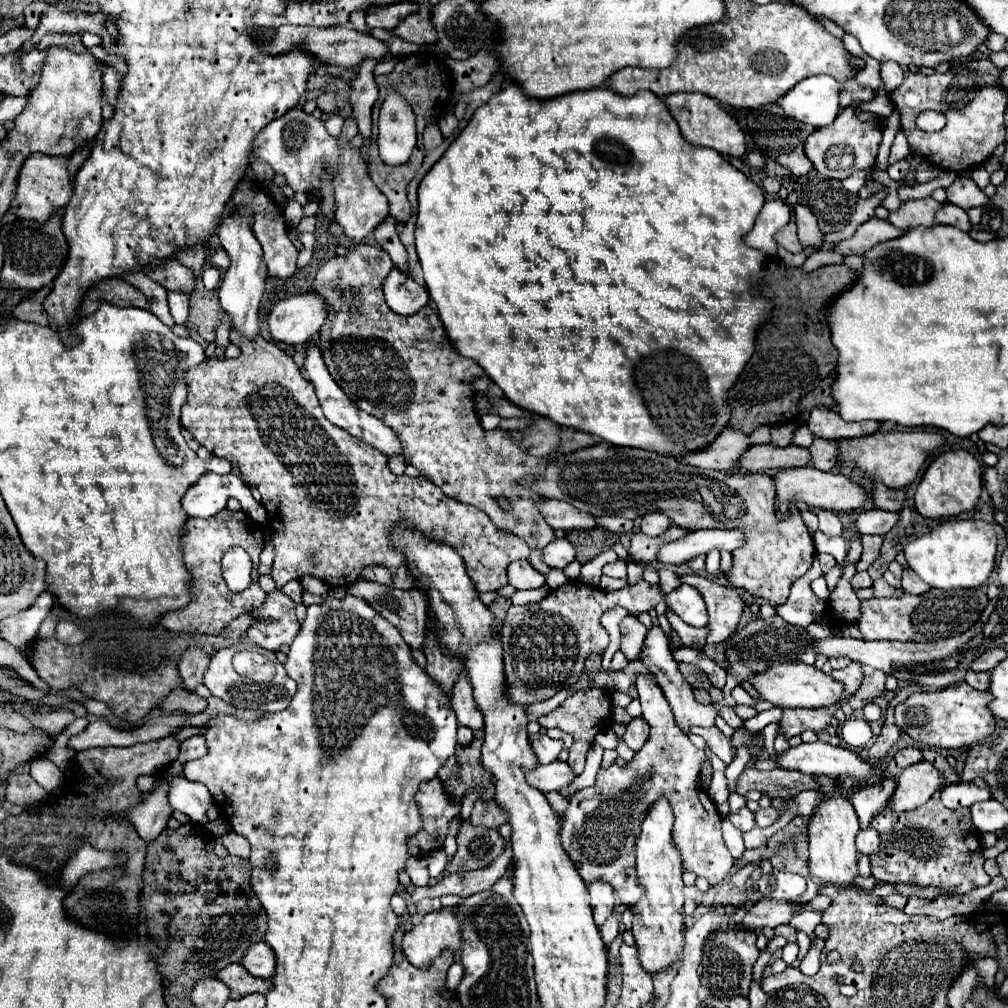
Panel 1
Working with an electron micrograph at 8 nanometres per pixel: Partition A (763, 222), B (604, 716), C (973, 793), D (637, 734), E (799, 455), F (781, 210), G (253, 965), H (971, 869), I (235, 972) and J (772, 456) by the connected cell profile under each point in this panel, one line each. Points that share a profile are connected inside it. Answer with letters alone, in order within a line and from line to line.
A F
B
C
D
E J
G
H
I

